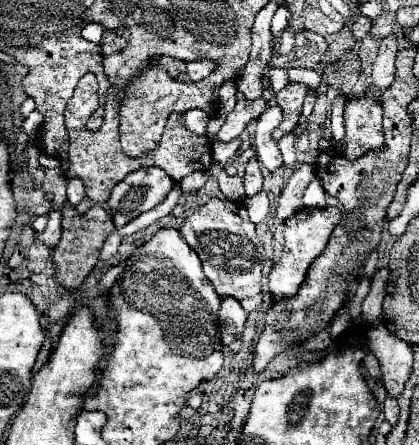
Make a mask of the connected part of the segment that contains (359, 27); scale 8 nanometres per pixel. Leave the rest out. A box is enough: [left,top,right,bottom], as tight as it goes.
[352,16,372,40]

